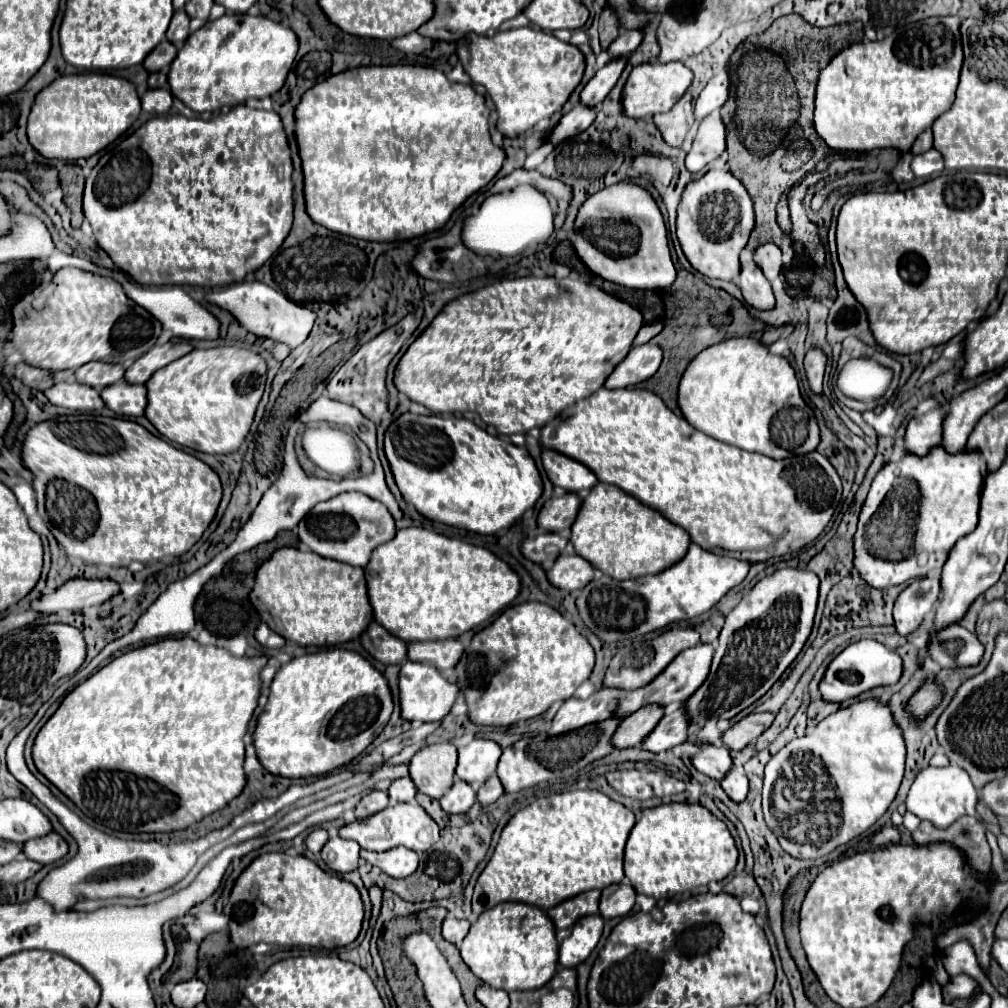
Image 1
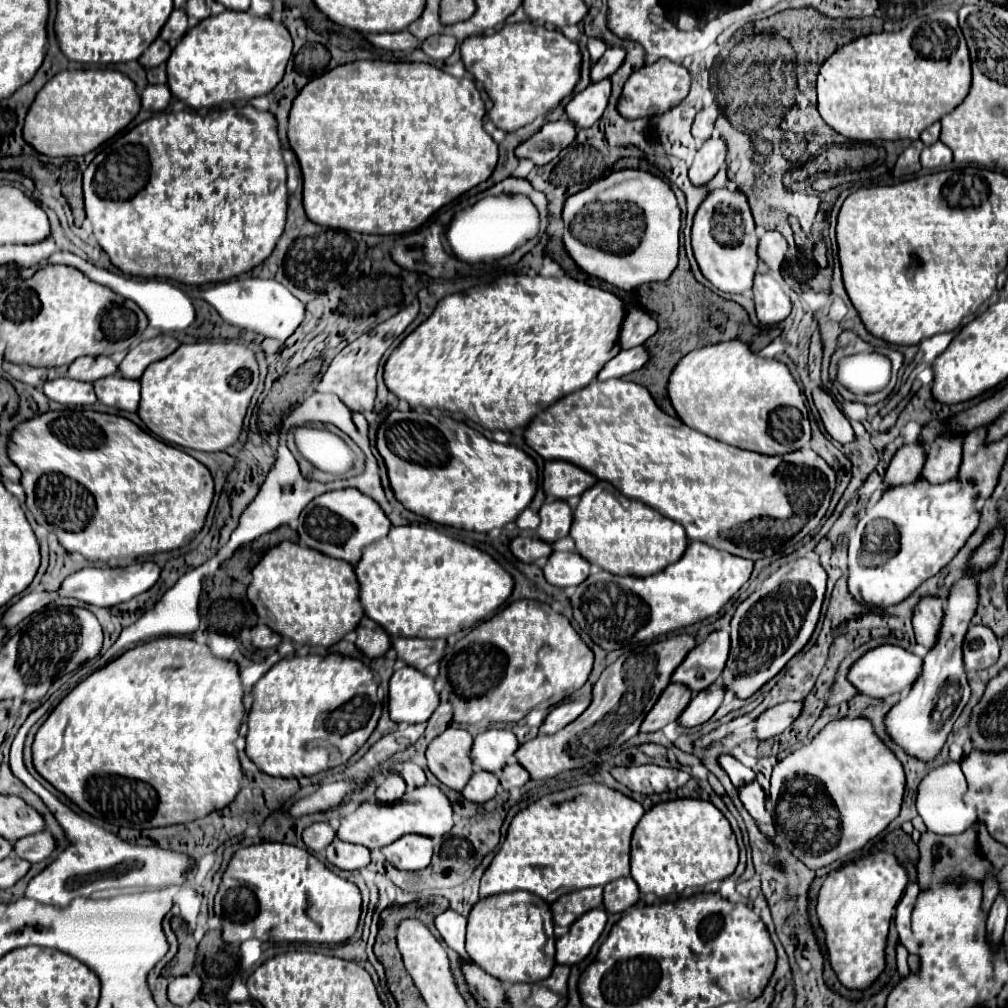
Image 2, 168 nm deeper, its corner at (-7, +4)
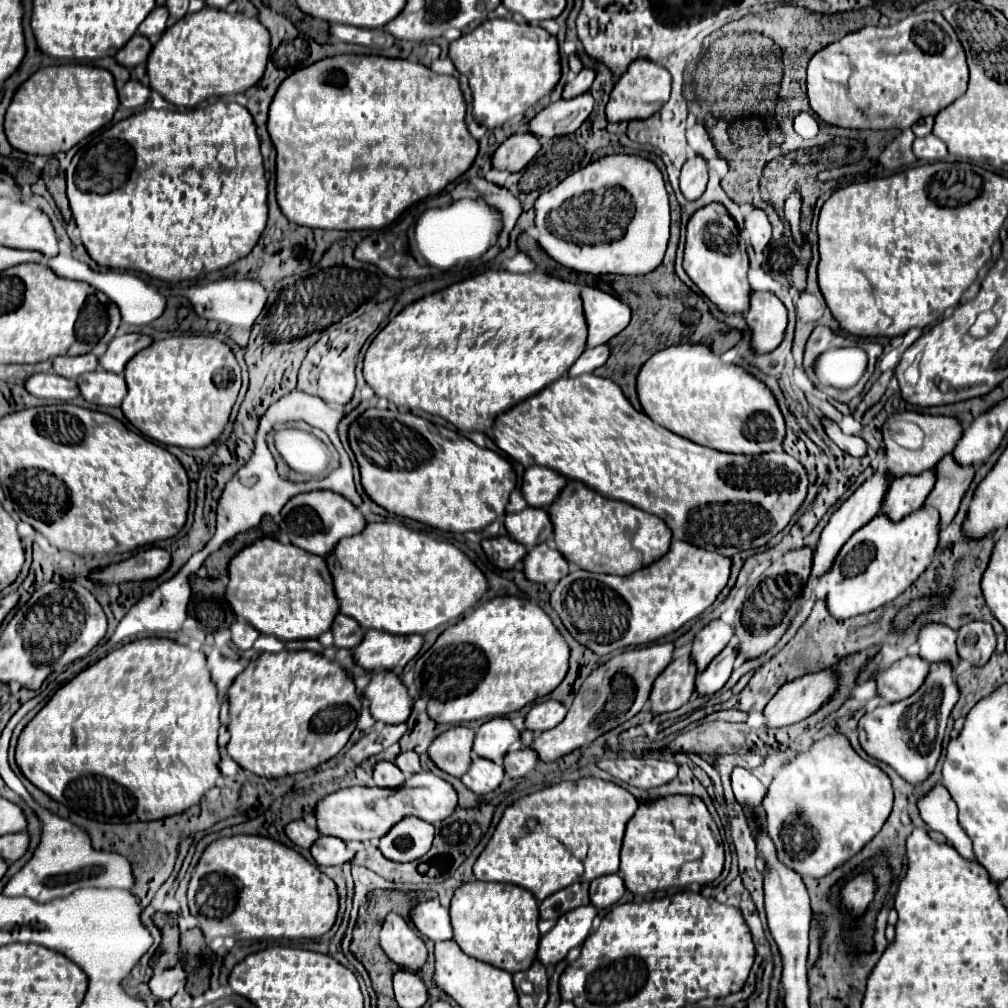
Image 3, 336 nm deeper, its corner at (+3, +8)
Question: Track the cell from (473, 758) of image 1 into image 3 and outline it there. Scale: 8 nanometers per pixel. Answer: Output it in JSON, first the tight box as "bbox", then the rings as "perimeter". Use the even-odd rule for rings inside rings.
{"bbox":[473,717,521,765],"perimeter":[[[495,717],[477,729],[473,751],[479,757],[491,759],[503,765],[503,757],[507,749],[515,741],[519,741],[519,737],[521,737],[521,731],[507,717]]]}

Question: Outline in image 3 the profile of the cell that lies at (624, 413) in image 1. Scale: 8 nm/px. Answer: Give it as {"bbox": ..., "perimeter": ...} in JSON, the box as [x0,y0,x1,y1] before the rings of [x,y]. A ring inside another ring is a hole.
{"bbox":[493,375,809,551],"perimeter":[[[563,375],[535,397],[529,397],[513,409],[501,413],[493,423],[493,441],[503,453],[525,467],[529,467],[531,459],[535,465],[553,469],[571,481],[585,483],[603,497],[619,499],[653,513],[669,525],[673,539],[687,541],[709,551],[745,549],[745,545],[753,545],[753,549],[757,549],[765,545],[789,523],[793,513],[803,503],[809,485],[803,465],[785,451],[733,455],[701,447],[689,439],[669,433],[669,429],[653,423],[645,417],[645,413],[635,411],[611,379],[597,375]]]}

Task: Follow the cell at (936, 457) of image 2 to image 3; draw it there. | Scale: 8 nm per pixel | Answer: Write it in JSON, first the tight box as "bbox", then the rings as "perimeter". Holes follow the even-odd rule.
{"bbox":[879,469,935,521],"perimeter":[[[933,469],[919,475],[905,475],[905,477],[893,479],[887,485],[879,513],[885,513],[893,521],[901,521],[901,517],[907,517],[909,513],[913,513],[923,505],[933,485],[935,485]]]}

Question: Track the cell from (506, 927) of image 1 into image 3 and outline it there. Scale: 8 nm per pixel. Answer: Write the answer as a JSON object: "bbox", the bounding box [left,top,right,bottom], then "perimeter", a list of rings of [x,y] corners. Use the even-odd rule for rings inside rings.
{"bbox":[451,881,539,973],"perimeter":[[[469,881],[455,889],[451,899],[451,925],[455,943],[471,957],[491,963],[509,973],[525,971],[535,961],[539,945],[539,909],[535,897],[517,885]]]}

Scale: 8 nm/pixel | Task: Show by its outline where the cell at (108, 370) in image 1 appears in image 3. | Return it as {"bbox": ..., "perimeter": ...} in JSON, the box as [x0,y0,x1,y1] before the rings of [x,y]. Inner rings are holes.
{"bbox":[53,353,99,379],"perimeter":[[[93,353],[79,355],[79,357],[55,357],[53,359],[55,373],[67,379],[77,379],[81,373],[95,371],[97,367],[99,367],[99,361]]]}

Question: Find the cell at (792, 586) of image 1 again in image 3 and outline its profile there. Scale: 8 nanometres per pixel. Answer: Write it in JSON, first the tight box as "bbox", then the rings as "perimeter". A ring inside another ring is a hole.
{"bbox":[733,547,813,659],"perimeter":[[[809,547],[787,551],[769,569],[765,569],[763,575],[759,575],[757,581],[747,589],[745,603],[735,621],[735,637],[733,637],[733,643],[737,645],[741,657],[745,659],[759,657],[781,639],[791,619],[797,615],[797,607],[799,607],[797,599],[809,579],[811,559],[813,559],[813,551]]]}

